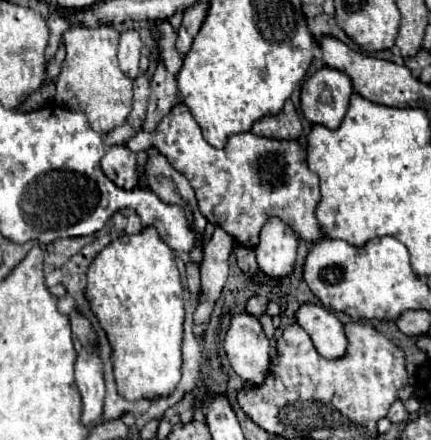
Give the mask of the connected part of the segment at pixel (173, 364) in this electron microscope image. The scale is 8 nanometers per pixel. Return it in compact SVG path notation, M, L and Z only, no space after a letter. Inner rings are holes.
M145 228L139 234L123 234L107 244L89 266L87 286L83 294L111 344L111 362L117 392L129 402L171 396L181 378L181 338L185 316L183 288L173 250L159 238L157 230Z

